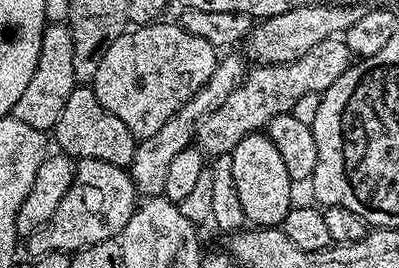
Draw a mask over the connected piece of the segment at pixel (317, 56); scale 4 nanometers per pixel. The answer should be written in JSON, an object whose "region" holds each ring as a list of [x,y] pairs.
{"region":[[[339,36],[325,38],[325,42],[317,42],[313,50],[301,54],[288,64],[265,64],[244,75],[242,84],[231,89],[214,110],[195,128],[194,147],[202,150],[204,157],[226,157],[249,134],[266,129],[267,124],[277,114],[291,112],[300,97],[312,92],[322,93],[345,74],[345,70],[353,63],[353,55],[349,46]]]}

